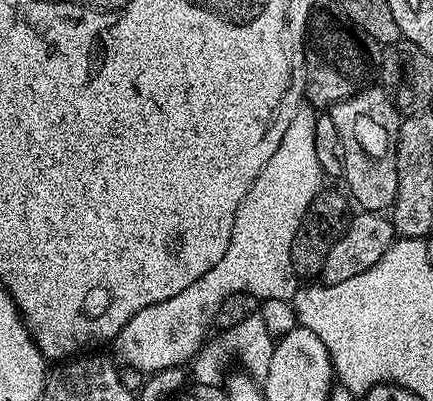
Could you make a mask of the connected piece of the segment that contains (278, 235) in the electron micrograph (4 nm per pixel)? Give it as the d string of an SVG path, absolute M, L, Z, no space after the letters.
M300 107L296 115L292 115L292 123L288 123L280 147L272 151L272 159L264 163L256 183L248 187L248 195L244 195L236 211L232 239L220 263L204 271L204 275L200 275L192 287L184 287L180 295L172 295L172 299L164 299L164 303L152 303L152 307L144 307L144 311L136 311L136 315L128 319L120 337L122 365L131 365L136 371L149 375L185 366L185 361L186 364L193 362L207 340L206 332L214 325L220 303L224 303L228 295L251 293L259 299L293 299L300 279L292 267L292 239L296 239L296 231L312 199L324 188L324 174L316 156L318 119L319 114L310 107Z

